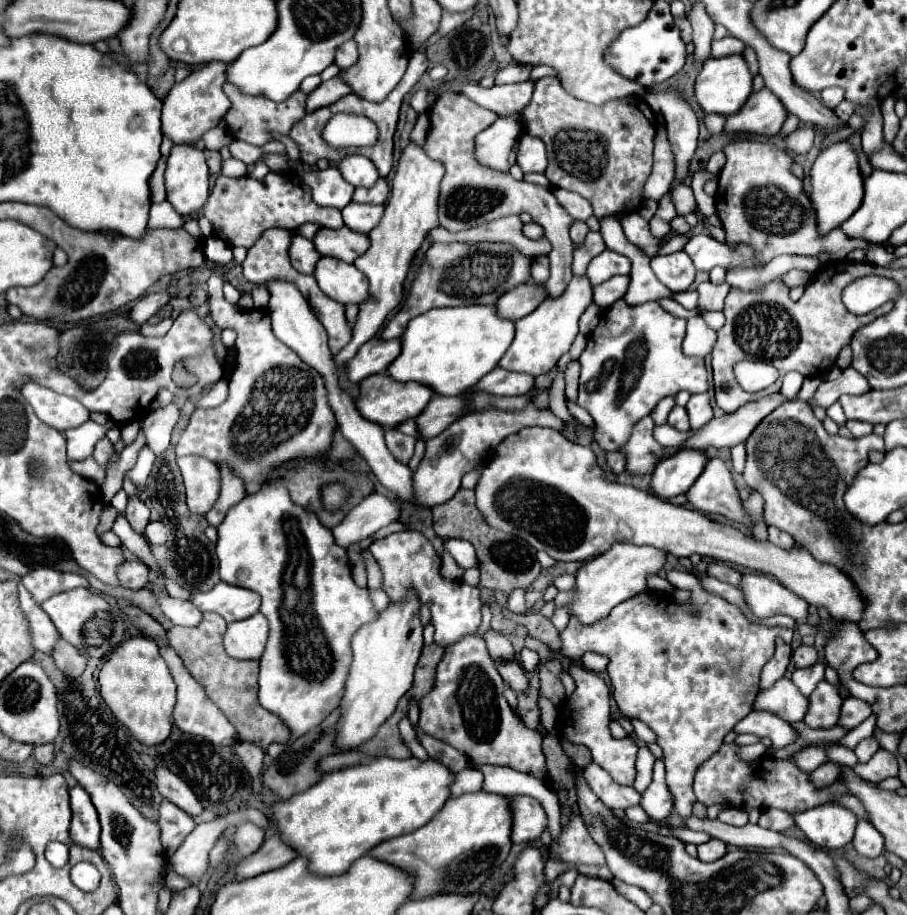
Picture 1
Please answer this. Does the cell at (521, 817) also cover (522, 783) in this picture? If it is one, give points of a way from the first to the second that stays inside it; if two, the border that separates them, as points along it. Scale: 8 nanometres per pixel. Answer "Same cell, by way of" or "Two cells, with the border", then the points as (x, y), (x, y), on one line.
Two cells, with the border (507, 797), (526, 795), (538, 799), (538, 802), (541, 802), (542, 808), (546, 811), (548, 819), (547, 828)

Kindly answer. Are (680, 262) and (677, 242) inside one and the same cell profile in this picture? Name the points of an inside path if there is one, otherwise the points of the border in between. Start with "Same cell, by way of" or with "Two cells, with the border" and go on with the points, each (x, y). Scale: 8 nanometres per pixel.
Two cells, with the border (653, 257), (667, 256), (668, 254), (673, 254), (674, 252), (683, 251)

